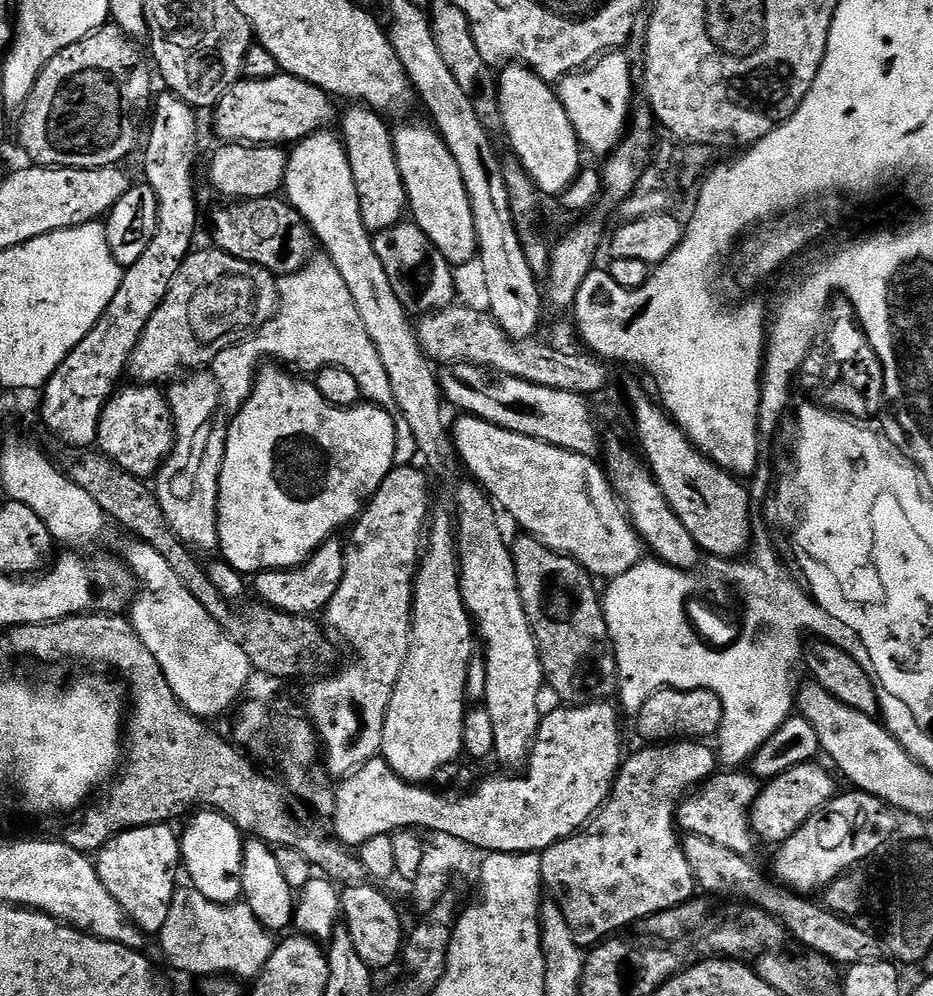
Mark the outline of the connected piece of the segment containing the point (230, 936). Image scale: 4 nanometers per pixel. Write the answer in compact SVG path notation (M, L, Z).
M188 886L177 887L170 918L166 918L166 926L162 926L158 940L165 958L178 971L199 978L255 978L277 946L273 933L258 920L248 904L215 904Z

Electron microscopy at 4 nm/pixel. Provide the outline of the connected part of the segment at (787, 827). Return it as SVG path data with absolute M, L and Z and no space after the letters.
M820 762L794 766L786 774L775 776L760 789L760 798L754 809L754 828L761 837L773 840L776 846L789 840L806 821L825 807L827 801L837 795L838 787L832 781L833 773L824 772Z

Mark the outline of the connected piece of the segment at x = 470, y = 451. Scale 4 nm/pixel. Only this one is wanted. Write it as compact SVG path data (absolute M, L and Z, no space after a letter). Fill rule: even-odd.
M464 414L459 418L461 420L454 424L454 448L459 459L461 456L465 466L472 471L471 479L479 482L493 501L524 527L521 529L527 535L550 546L550 550L574 558L596 578L624 576L642 560L646 548L628 516L628 509L613 488L605 469L601 465L599 468L593 457L526 438L477 416Z

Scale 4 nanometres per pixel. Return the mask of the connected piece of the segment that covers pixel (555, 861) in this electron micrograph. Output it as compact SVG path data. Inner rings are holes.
M681 739L679 742L656 742L651 746L644 746L648 748L640 748L636 753L633 754L632 757L625 759L623 763L621 763L620 771L616 774L616 780L612 784L612 790L608 793L607 800L604 801L603 808L600 809L599 812L596 813L595 816L592 817L590 823L583 830L576 833L574 836L566 837L562 842L558 842L554 846L550 846L544 851L541 855L540 861L542 862L542 874L540 875L540 879L542 881L543 887L546 889L547 895L551 897L551 899L555 900L557 906L562 910L562 914L566 914L566 922L570 925L570 930L574 934L574 942L578 942L578 946L585 950L591 949L593 946L609 939L613 934L619 933L616 932L619 928L628 928L632 923L637 920L637 922L643 922L648 919L649 916L653 916L654 914L658 914L659 912L665 912L666 910L670 910L671 908L677 908L680 904L687 904L689 900L693 899L694 893L697 891L696 879L694 878L694 874L690 870L690 862L686 860L686 854L684 853L684 845L682 843L681 833L678 831L678 799L676 800L676 796L680 796L679 798L684 798L689 795L690 790L695 789L697 786L704 783L705 780L708 779L709 776L713 775L717 771L718 768L718 756L715 751L712 752L707 748L707 743L697 742L695 739Z

